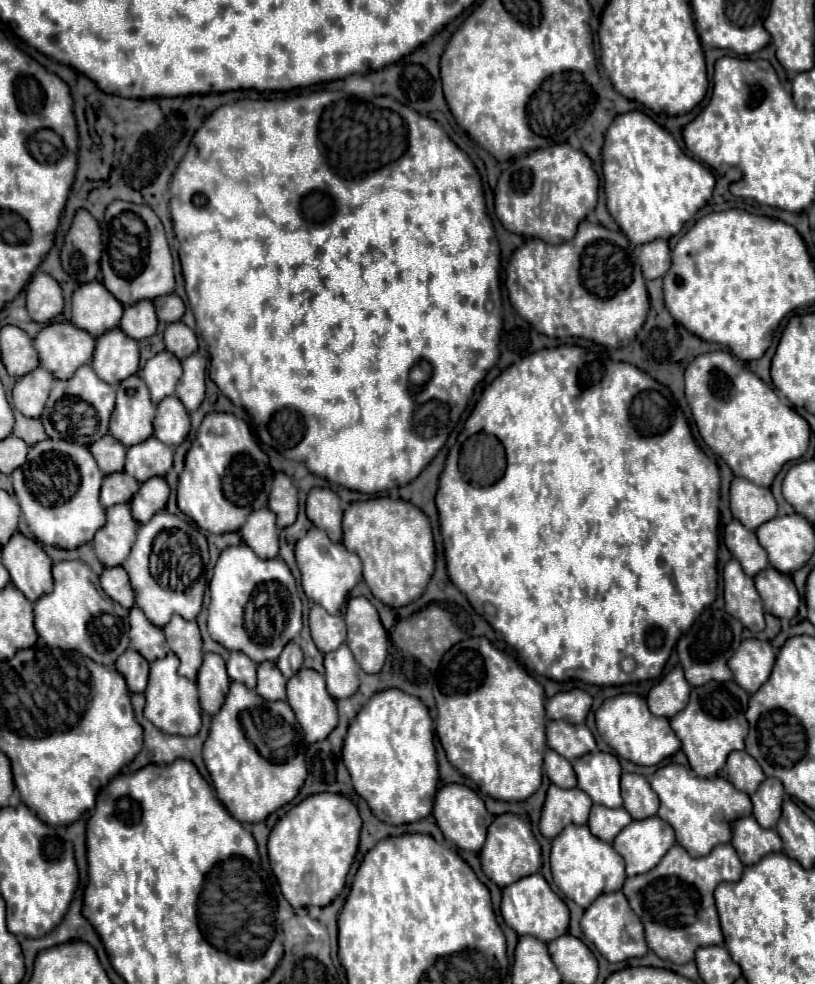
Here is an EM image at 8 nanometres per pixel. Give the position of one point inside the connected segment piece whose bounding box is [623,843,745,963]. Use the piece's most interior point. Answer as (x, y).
(674, 901)

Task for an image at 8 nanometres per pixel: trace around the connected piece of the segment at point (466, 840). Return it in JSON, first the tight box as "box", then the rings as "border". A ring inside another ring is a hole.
{"box":[433,783,493,853],"border":[[[451,783],[439,789],[435,797],[433,815],[445,839],[453,843],[455,847],[463,851],[471,851],[471,853],[479,853],[483,849],[485,839],[487,839],[487,827],[493,823],[493,815],[487,811],[483,799],[477,797],[477,793],[469,789],[467,785],[457,785],[457,783]]]}

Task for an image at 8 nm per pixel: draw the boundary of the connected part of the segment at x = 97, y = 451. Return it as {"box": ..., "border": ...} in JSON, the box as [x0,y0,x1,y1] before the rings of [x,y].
{"box":[89,435,127,475],"border":[[[105,435],[103,439],[99,439],[99,443],[93,443],[89,447],[89,451],[93,453],[93,457],[95,457],[95,461],[97,461],[97,465],[99,465],[103,475],[123,471],[127,449],[115,437]]]}

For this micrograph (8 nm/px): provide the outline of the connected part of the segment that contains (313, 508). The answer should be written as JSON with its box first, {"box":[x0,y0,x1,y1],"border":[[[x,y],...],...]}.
{"box":[307,487,343,543],"border":[[[321,487],[311,489],[307,497],[307,517],[313,521],[315,527],[327,531],[333,543],[341,543],[343,511],[337,493]]]}

